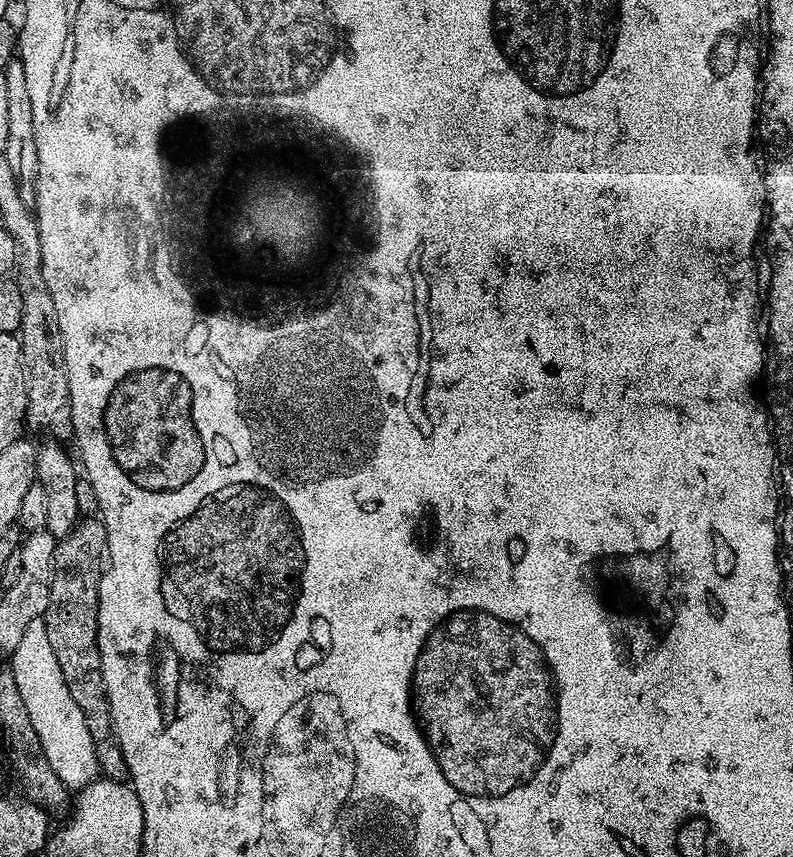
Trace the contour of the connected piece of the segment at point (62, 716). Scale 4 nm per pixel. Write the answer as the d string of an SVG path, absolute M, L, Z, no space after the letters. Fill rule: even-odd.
M43 619L26 626L22 642L18 642L16 649L10 653L10 660L12 673L18 682L18 694L22 694L22 702L26 702L26 714L30 714L34 730L38 730L38 742L42 742L46 762L50 762L54 774L62 778L69 790L79 790L96 781L100 767L94 754L94 742L82 709L66 687L66 678L62 678L62 666L58 666L58 658L54 658Z

